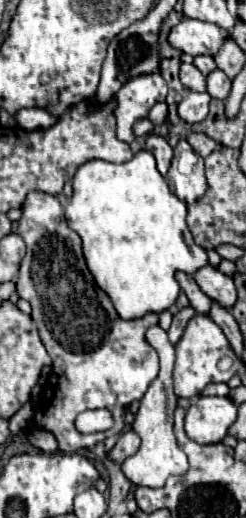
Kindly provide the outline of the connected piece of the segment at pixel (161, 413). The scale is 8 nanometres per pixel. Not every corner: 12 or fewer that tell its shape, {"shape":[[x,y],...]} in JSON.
{"shape":[[160,326],[146,340],[160,376],[140,400],[132,428],[140,450],[122,462],[136,486],[162,488],[186,474],[174,434],[176,350]]}

